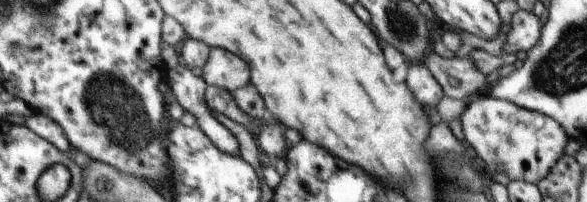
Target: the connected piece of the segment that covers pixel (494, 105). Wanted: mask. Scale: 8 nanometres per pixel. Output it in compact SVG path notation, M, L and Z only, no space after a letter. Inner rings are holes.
M475 95L470 98L467 107L461 112L457 130L461 140L470 145L476 156L484 162L484 168L492 175L493 182L506 185L508 181L525 180L535 185L546 178L551 166L565 154L564 149L570 141L563 128L552 118L544 116L541 112L528 110L504 99L495 99L493 96Z

